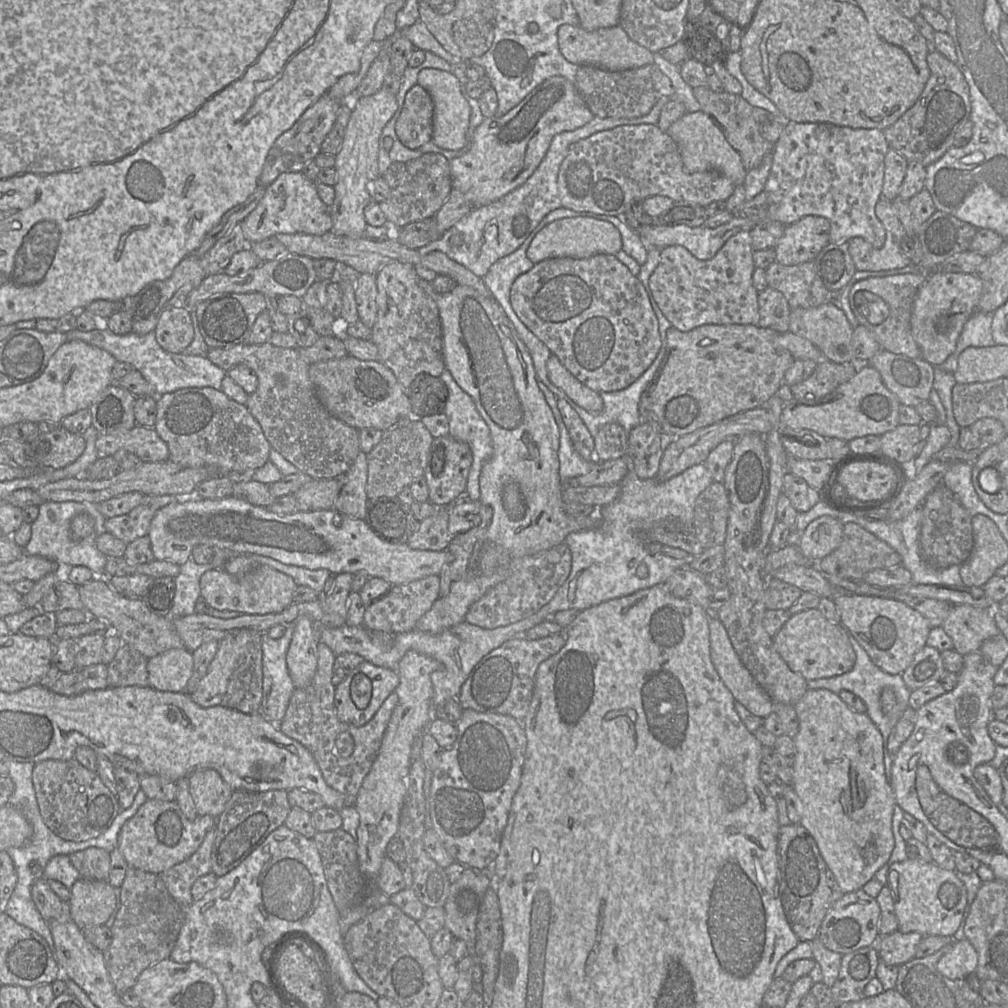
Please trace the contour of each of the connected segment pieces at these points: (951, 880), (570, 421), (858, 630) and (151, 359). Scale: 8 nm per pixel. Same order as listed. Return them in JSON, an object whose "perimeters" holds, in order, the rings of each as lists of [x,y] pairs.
{"perimeters":[[[[907,858],[890,866],[887,887],[893,900],[898,931],[918,932],[923,937],[952,937],[957,931],[967,904],[967,890],[957,871],[943,869],[934,862]]],[[[557,399],[557,408],[577,453],[587,461],[599,463],[595,454],[594,439],[577,412],[565,399]]],[[[839,595],[834,602],[841,617],[841,624],[865,649],[871,661],[886,673],[904,672],[915,654],[925,645],[931,626],[918,611],[902,601],[867,595]]],[[[195,309],[191,310],[194,326],[194,339],[183,353],[169,353],[157,342],[155,332],[138,335],[130,332],[126,335],[117,335],[108,330],[105,324],[95,330],[82,332],[78,329],[66,333],[67,341],[80,340],[101,348],[115,357],[118,362],[131,364],[154,387],[154,395],[161,396],[183,388],[212,387],[222,390],[222,380],[227,372],[213,364],[206,356],[210,349],[201,334]]]]}

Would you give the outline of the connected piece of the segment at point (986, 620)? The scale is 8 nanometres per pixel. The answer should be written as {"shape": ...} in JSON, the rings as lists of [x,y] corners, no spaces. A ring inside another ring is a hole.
{"shape":[[[971,605],[952,606],[942,627],[952,639],[954,650],[961,655],[979,650],[986,640],[1001,633],[993,617],[993,610]]]}

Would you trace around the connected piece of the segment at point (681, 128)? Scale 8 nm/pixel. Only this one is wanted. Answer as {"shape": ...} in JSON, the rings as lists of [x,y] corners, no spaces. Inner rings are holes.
{"shape":[[[702,110],[685,113],[666,131],[680,150],[683,165],[688,173],[716,170],[729,178],[735,186],[744,184],[747,170],[738,152],[726,140],[722,130]]]}

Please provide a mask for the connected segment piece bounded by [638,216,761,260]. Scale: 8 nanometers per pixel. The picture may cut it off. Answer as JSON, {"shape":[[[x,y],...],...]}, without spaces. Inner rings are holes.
{"shape":[[[735,216],[716,227],[690,227],[687,225],[656,226],[642,229],[638,235],[649,247],[664,248],[671,245],[685,247],[699,260],[712,258],[724,243],[740,231],[751,231],[761,223],[746,217]]]}

